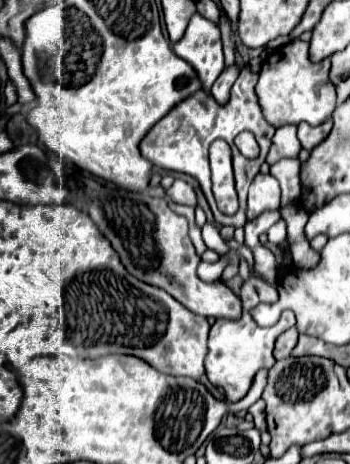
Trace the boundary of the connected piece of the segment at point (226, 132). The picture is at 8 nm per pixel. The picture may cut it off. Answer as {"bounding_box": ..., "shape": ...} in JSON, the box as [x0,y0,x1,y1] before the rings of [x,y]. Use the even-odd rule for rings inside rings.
{"bounding_box":[140,67,276,227],"shape":[[[244,67],[244,69],[240,71],[240,75],[238,75],[234,87],[232,87],[232,95],[230,95],[230,101],[228,101],[226,105],[218,105],[212,95],[206,95],[204,91],[198,91],[196,95],[190,95],[188,99],[184,99],[184,101],[180,101],[176,107],[172,107],[174,111],[168,111],[168,115],[164,115],[164,119],[160,119],[160,121],[148,131],[148,135],[140,141],[140,153],[142,153],[154,167],[160,167],[160,169],[166,169],[166,171],[178,171],[178,173],[192,175],[192,177],[200,183],[204,195],[206,195],[206,199],[208,199],[208,203],[210,203],[214,221],[216,221],[218,225],[244,227],[244,223],[246,223],[244,207],[246,207],[248,185],[252,183],[256,171],[260,171],[260,165],[266,161],[266,155],[268,155],[268,149],[270,149],[270,143],[272,143],[272,135],[274,135],[274,131],[276,131],[276,129],[264,119],[264,115],[262,115],[262,109],[260,109],[260,103],[258,103],[258,99],[256,99],[256,91],[254,91],[256,81],[258,81],[258,75],[256,75],[256,73],[250,73],[250,69]],[[242,131],[252,131],[252,133],[254,133],[254,137],[256,137],[256,141],[258,141],[258,145],[260,145],[260,155],[258,155],[256,159],[246,159],[244,155],[240,155],[238,147],[234,145],[234,137],[236,137],[238,133],[242,133]],[[214,139],[224,139],[226,143],[230,143],[230,147],[232,147],[232,151],[234,151],[234,175],[236,175],[236,191],[238,191],[238,199],[240,199],[240,209],[238,209],[238,213],[234,213],[234,215],[222,215],[222,213],[216,209],[216,203],[214,203],[214,197],[212,197],[212,189],[210,189],[210,185],[212,185],[212,183],[210,183],[210,165],[208,165],[208,147],[210,147],[210,143],[212,143]]]}

